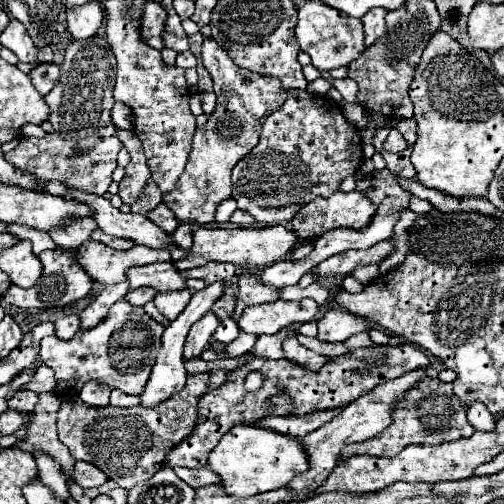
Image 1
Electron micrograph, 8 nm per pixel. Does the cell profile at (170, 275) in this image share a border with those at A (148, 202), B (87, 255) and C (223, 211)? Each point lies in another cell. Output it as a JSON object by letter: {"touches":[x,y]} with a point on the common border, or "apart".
{"A":"apart","B":{"touches":[145,265]},"C":"apart"}

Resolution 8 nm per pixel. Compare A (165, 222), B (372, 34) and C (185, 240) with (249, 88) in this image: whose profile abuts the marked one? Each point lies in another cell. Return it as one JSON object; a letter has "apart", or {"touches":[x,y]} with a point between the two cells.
{"A":{"touches":[172,211]},"B":"apart","C":{"touches":[191,220]}}

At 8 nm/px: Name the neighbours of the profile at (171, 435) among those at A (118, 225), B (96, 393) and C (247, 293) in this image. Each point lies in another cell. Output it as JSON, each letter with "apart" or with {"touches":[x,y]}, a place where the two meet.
{"A":"apart","B":{"touches":[91,405]},"C":"apart"}

